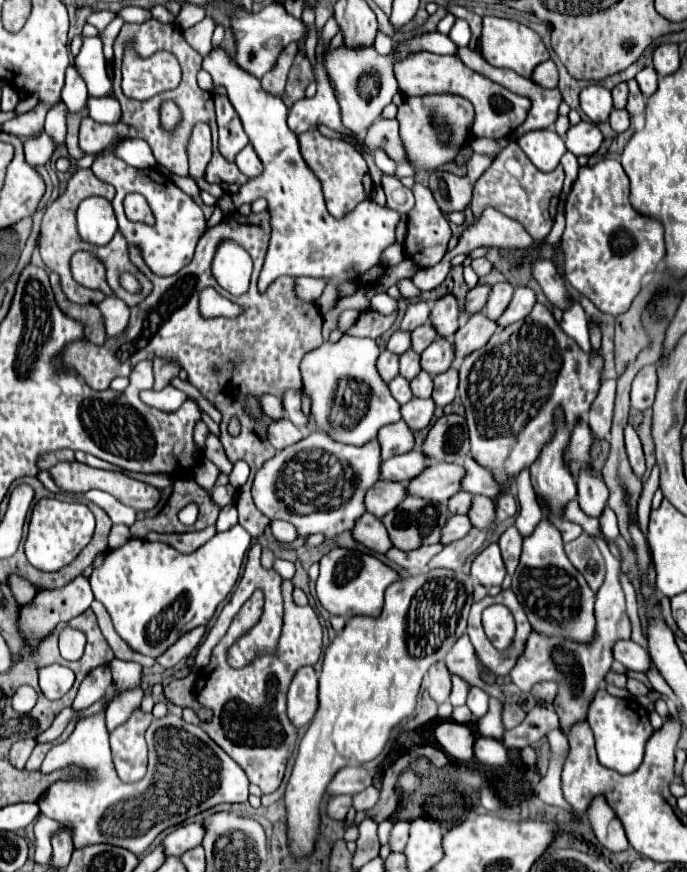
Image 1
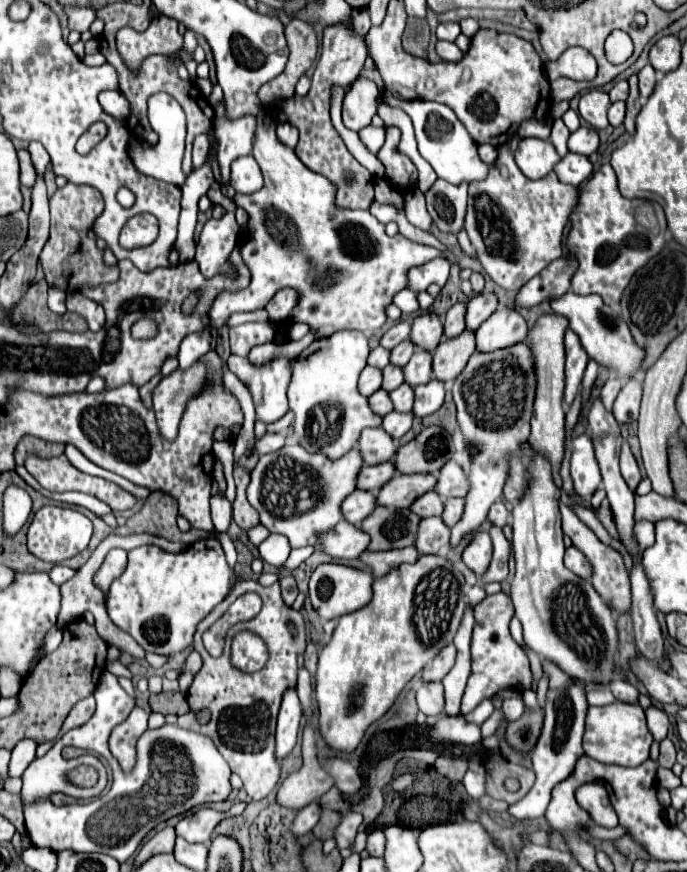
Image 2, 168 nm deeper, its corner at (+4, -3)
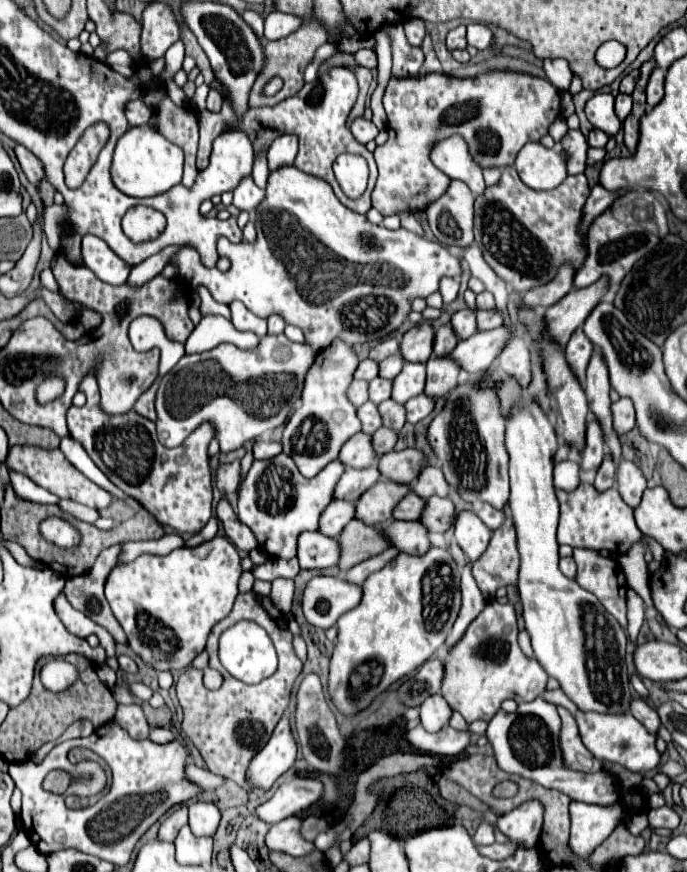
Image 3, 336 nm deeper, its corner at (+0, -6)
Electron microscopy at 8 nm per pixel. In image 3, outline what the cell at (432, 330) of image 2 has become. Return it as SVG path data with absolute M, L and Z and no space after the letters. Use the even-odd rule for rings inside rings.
M420 323L404 333L400 341L400 355L408 363L426 363L432 355L434 331L428 323Z

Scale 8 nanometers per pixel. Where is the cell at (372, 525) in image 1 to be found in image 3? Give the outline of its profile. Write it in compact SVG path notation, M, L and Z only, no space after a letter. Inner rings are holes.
M306 531L298 537L298 563L300 569L326 569L338 563L340 545L336 539Z

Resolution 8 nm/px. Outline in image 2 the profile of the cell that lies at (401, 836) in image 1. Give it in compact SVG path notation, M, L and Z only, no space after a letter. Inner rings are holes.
M372 830L368 834L368 852L372 856L384 856L384 850L386 850L386 836L384 836L384 830Z

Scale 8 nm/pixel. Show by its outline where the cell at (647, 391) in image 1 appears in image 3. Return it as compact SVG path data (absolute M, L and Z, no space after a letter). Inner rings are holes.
M620 399L616 403L610 405L610 411L612 411L612 423L614 423L614 431L618 435L624 435L628 433L630 429L634 429L636 425L636 419L634 419L634 405L630 399Z

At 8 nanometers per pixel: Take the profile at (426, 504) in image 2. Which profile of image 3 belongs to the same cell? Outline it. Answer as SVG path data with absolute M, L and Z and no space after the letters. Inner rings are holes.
M406 493L404 499L398 501L398 507L394 507L392 517L394 517L394 519L404 519L404 521L414 521L414 519L420 517L424 505L426 505L424 499L420 499L420 497L414 495L414 493Z

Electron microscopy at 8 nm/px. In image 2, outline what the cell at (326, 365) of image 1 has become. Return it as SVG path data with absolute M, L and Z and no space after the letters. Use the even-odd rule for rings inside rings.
M340 330L330 338L314 340L296 360L288 388L290 410L294 412L294 436L308 452L324 452L340 458L358 444L364 428L376 428L382 418L370 408L368 398L358 392L358 376L370 354L368 338L358 330Z

